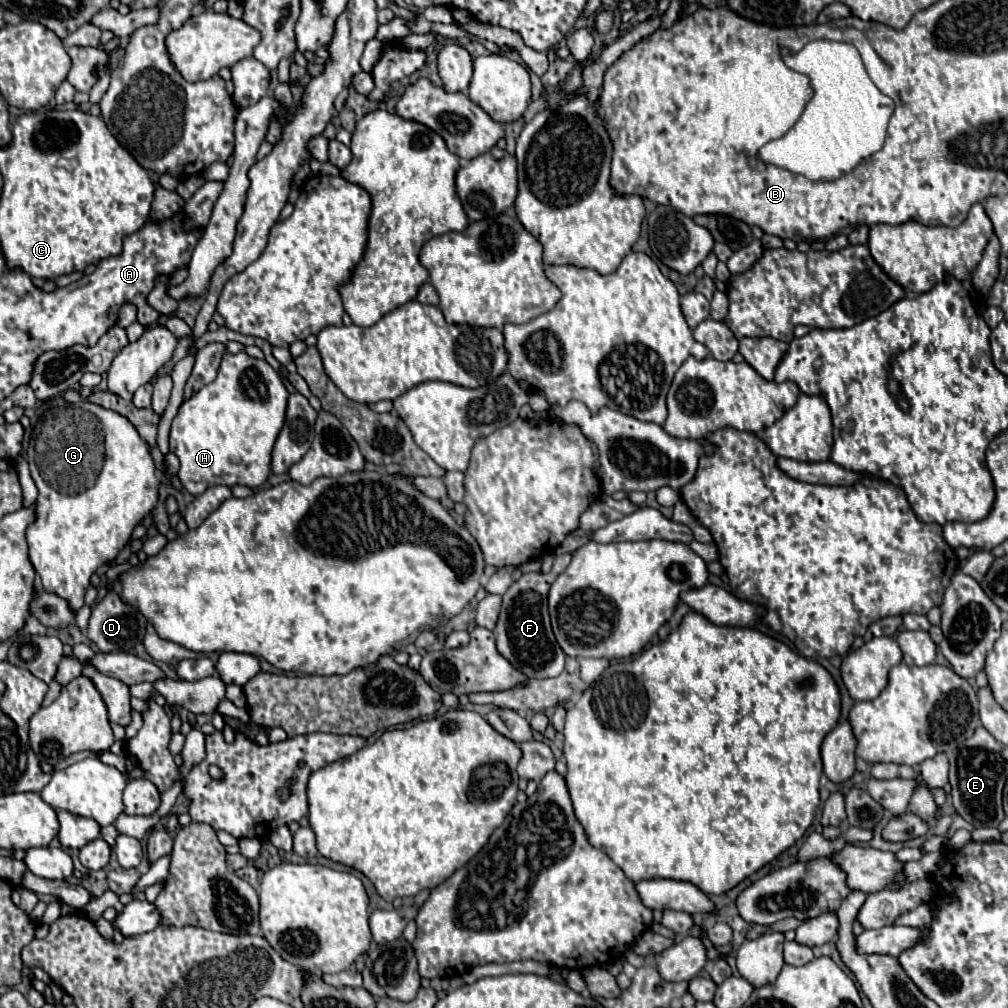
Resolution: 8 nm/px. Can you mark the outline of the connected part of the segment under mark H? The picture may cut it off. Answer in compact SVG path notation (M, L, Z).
M246 352L222 356L218 376L186 400L170 430L170 452L180 458L182 486L200 496L210 486L242 484L258 488L270 474L270 454L284 426L290 392L278 372Z

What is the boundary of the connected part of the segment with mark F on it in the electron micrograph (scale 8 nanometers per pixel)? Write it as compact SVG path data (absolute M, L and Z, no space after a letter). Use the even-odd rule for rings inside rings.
M572 554L556 556L550 572L546 572L546 574L544 572L526 572L504 594L500 618L494 628L496 646L498 646L498 652L502 656L506 656L514 664L514 668L518 668L528 678L550 678L550 676L558 676L564 670L566 654L558 646L552 626L550 626L548 590L550 590L550 584L558 578L558 574L562 574L566 570L570 560L572 560Z

